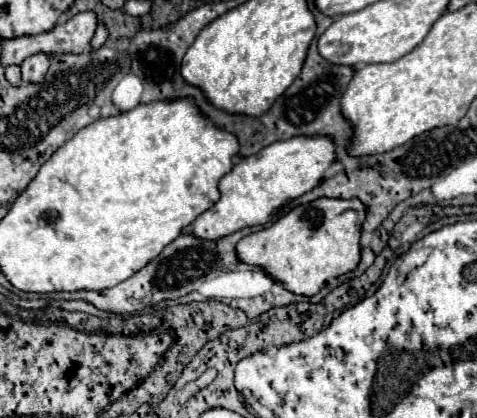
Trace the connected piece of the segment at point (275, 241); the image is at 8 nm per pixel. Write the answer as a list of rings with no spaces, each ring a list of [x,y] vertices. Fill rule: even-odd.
[[[318,198],[306,208],[294,208],[272,226],[244,236],[236,244],[238,260],[262,268],[288,292],[314,296],[328,278],[352,272],[360,262],[360,234],[366,208],[360,200]],[[314,214],[314,228],[312,216]]]

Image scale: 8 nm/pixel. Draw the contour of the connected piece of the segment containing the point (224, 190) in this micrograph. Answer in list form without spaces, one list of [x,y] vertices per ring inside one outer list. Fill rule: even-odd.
[[[296,136],[296,140],[280,140],[262,148],[256,156],[248,156],[238,162],[218,184],[220,200],[200,214],[190,232],[200,240],[220,240],[242,228],[264,226],[272,220],[274,212],[304,192],[312,190],[324,178],[326,168],[334,162],[332,140],[320,140],[320,136]]]

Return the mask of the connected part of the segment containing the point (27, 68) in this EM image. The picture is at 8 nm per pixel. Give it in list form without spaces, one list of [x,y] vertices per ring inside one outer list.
[[[46,54],[30,56],[20,66],[22,68],[22,80],[24,82],[42,82],[44,76],[46,76],[48,66],[50,66],[50,62],[48,62],[48,56]]]

